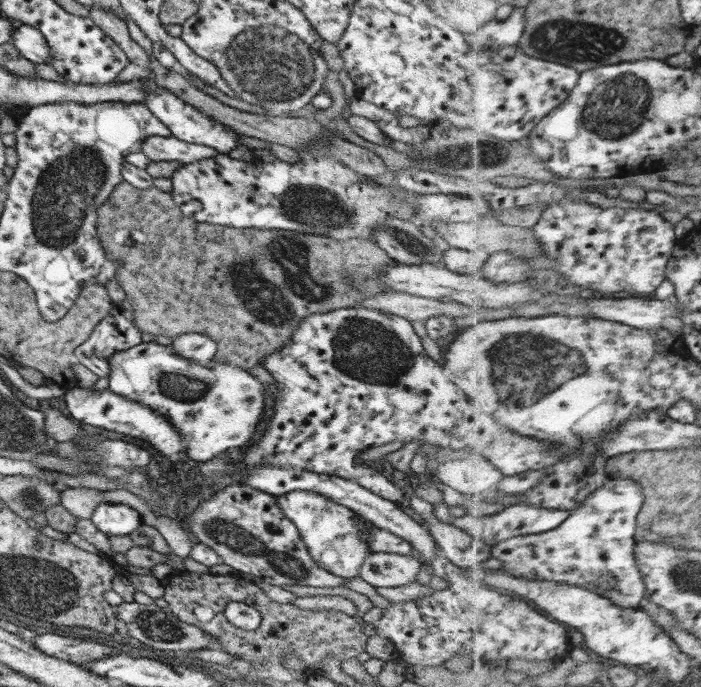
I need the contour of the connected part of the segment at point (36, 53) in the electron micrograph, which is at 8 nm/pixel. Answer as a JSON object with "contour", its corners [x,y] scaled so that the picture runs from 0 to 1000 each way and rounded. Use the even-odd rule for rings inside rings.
{"contour":[[[40,35],[21,41],[16,61],[26,76],[50,93],[73,93],[76,73],[67,66],[63,51]]]}

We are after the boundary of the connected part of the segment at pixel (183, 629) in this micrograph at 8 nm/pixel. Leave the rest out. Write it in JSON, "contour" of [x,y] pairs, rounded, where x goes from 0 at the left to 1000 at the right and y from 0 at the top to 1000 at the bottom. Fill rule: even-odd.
{"contour":[[[175,875],[163,884],[167,900],[175,902],[183,911],[183,920],[188,933],[198,932],[213,942],[225,946],[251,946],[267,949],[288,946],[288,943],[312,943],[307,926],[280,914],[280,910],[260,905],[247,891],[233,886],[221,878],[203,881],[191,876]]]}

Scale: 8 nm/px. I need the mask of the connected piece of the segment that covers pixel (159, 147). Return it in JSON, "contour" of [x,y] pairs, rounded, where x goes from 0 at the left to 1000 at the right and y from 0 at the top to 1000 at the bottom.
{"contour":[[[213,198],[201,215],[204,223],[220,236],[254,234],[264,240],[278,233],[308,227],[307,215],[280,208],[270,208],[255,201],[235,198]]]}

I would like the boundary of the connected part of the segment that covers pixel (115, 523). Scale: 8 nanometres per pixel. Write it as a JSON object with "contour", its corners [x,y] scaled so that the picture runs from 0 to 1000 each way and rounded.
{"contour":[[[143,731],[128,755],[154,780],[184,779],[204,763],[200,745],[170,731]]]}

